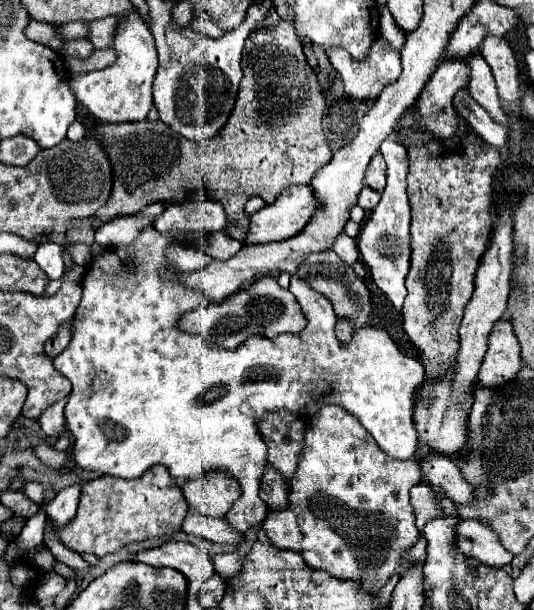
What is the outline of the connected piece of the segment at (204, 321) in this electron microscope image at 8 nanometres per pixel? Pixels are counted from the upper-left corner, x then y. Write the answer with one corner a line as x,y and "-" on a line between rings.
262,277
252,283
248,289
234,293
222,303
210,303
206,307
198,307
182,315
180,329
186,333
196,333
206,339
210,347
218,349
236,349
242,345
242,337
262,335
262,337
276,337
280,333
300,333
306,327
306,317
296,301
296,297
278,285
272,277

